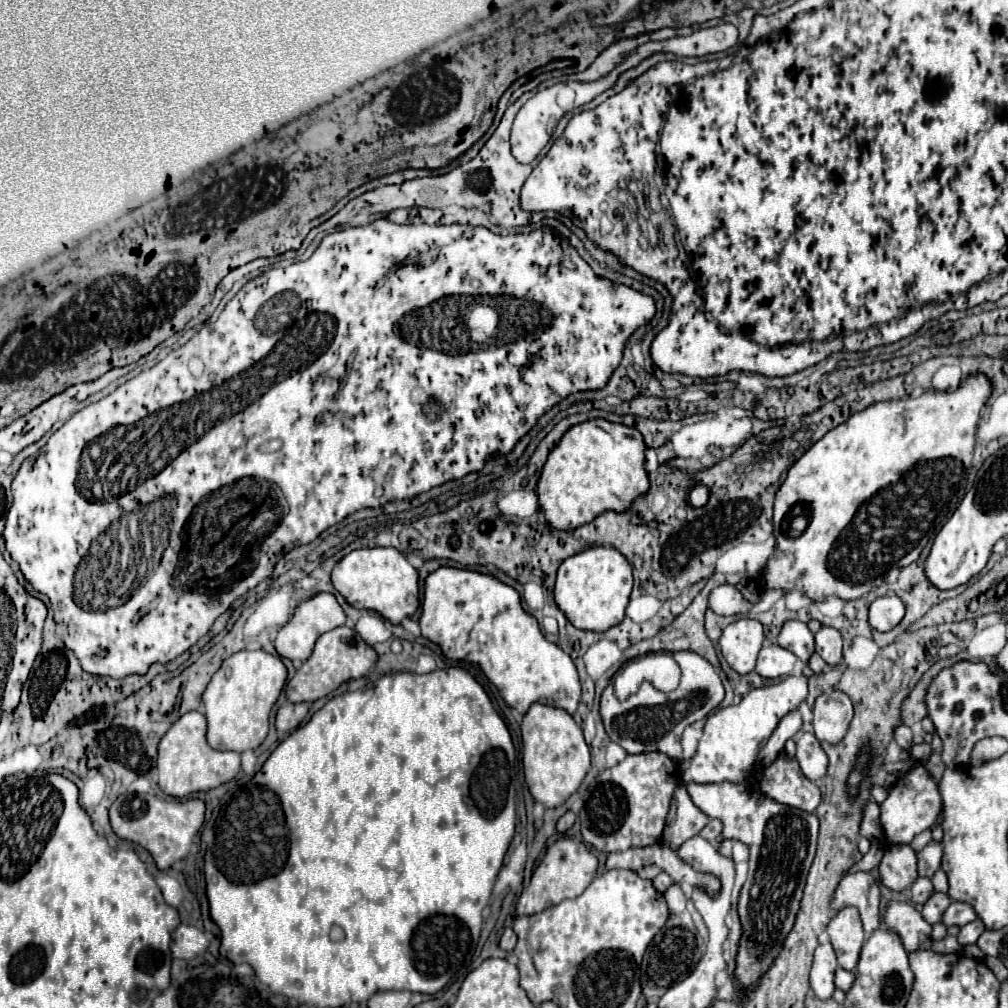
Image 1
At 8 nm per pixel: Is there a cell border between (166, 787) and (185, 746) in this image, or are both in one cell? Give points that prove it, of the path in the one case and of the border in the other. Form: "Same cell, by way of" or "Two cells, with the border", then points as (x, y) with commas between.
Same cell, by way of (177, 768)

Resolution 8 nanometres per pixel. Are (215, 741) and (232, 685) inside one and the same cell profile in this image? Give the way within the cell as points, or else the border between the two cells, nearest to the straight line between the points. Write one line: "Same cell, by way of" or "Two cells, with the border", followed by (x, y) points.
Same cell, by way of (214, 736)

